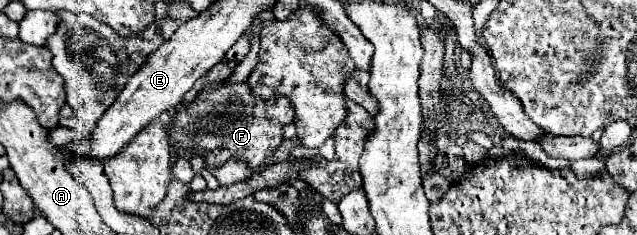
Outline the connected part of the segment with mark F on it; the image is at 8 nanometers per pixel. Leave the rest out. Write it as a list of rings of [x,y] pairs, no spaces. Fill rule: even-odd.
[[[216,81],[212,87],[200,89],[192,103],[180,105],[172,113],[166,123],[166,133],[172,153],[180,157],[204,157],[208,171],[218,169],[232,157],[244,159],[250,169],[258,169],[284,143],[284,127],[292,121],[294,107],[288,97],[260,99],[252,93],[248,81]]]

